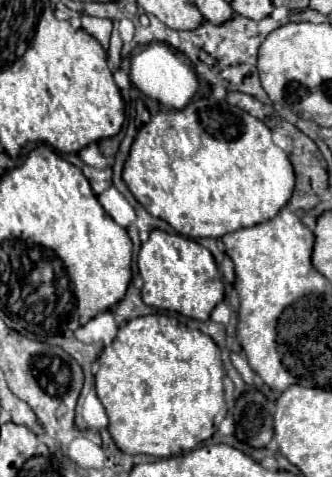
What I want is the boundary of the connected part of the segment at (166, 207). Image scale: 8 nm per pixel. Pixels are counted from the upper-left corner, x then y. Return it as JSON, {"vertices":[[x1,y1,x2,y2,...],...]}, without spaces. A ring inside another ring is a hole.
{"vertices":[[191,101,181,111,159,111,139,131,127,157,123,179,153,217,167,221,177,233,191,239,219,239,237,229,273,219,289,203,295,189,293,165,287,153,273,143,271,131,263,121,235,105,215,103,205,107,205,101]]}

